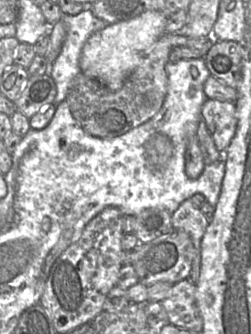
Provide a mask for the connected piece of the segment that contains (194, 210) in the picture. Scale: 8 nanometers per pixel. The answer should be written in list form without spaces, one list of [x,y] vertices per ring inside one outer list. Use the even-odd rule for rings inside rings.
[[[190,199],[182,202],[178,209],[172,213],[171,221],[173,230],[184,231],[191,237],[194,257],[188,280],[196,283],[200,275],[201,240],[209,222],[201,212],[200,207],[196,207]]]

